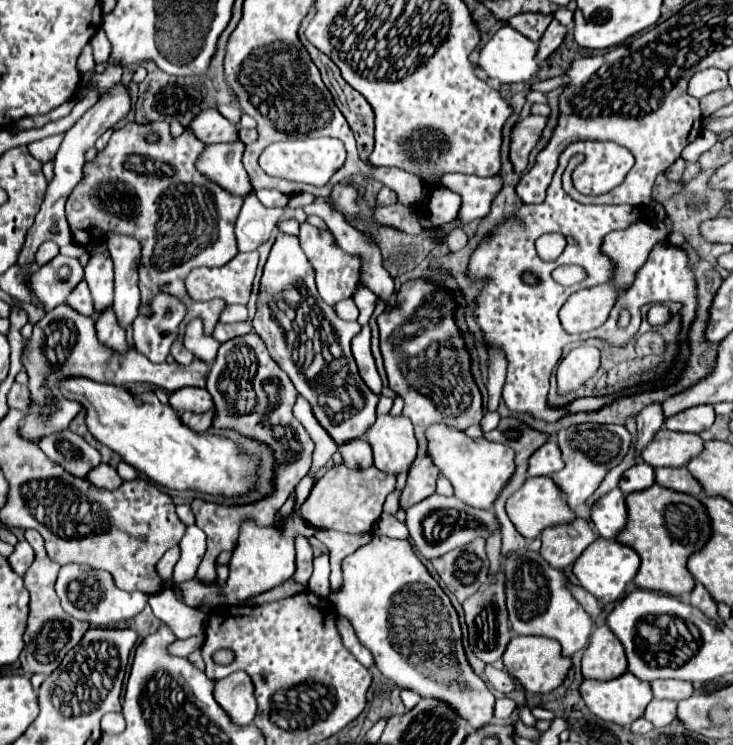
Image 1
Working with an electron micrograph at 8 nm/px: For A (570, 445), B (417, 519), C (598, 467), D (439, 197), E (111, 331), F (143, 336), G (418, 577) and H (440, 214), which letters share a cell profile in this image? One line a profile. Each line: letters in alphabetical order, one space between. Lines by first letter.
A C
B
D H
E
F
G

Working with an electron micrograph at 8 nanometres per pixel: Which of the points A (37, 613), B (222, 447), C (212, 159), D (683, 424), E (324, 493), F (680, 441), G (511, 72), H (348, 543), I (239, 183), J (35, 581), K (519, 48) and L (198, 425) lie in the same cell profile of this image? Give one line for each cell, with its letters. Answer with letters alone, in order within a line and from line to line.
A J
B
C I
D
E
F
G K
H
L

